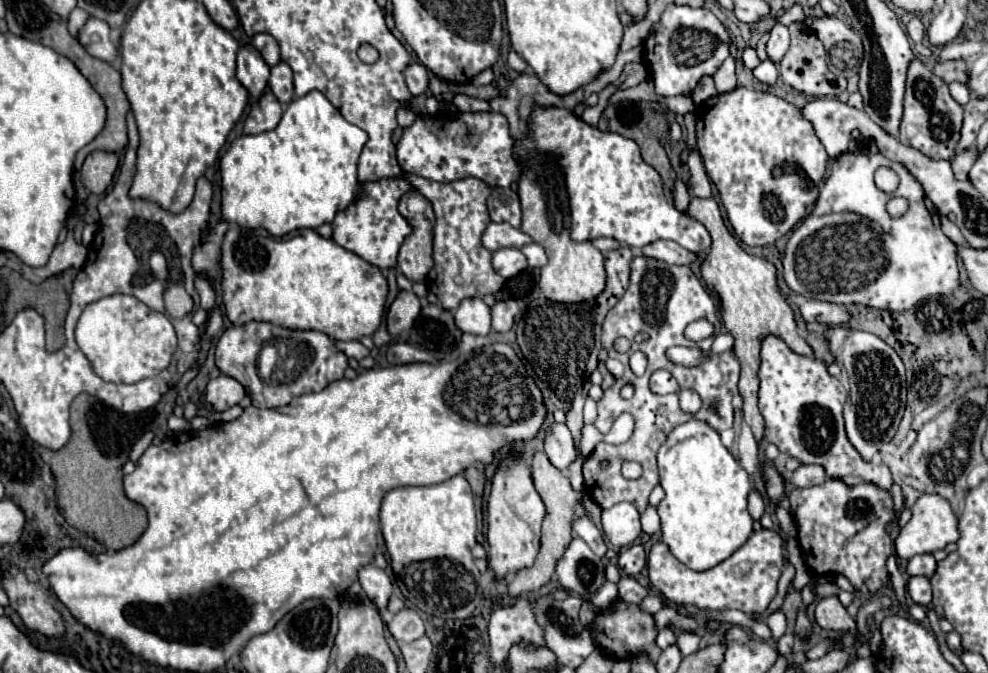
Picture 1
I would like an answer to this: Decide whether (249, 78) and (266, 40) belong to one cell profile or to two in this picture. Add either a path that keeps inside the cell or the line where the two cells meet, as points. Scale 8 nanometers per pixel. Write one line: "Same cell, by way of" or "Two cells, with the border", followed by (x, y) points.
Two cells, with the border (247, 43), (249, 45), (252, 45), (252, 48), (255, 48), (256, 52), (260, 53), (262, 60), (264, 60), (264, 62), (271, 69)

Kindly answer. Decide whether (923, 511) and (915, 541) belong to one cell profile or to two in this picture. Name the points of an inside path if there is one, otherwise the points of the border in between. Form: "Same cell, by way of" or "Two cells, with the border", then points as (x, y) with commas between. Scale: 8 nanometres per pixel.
Same cell, by way of (919, 525)

